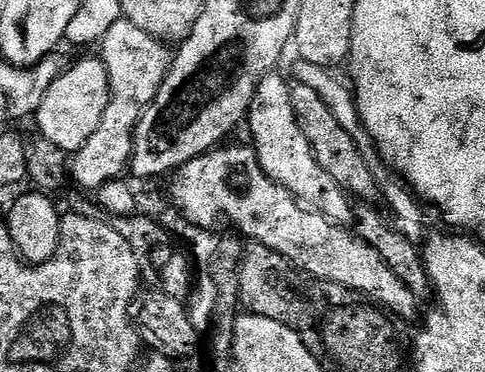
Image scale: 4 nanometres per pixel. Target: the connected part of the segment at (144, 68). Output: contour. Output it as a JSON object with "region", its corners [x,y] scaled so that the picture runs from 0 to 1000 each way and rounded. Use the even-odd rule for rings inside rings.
{"region":[[[258,54],[231,65],[231,75],[216,81],[208,102],[206,153],[227,218],[227,277],[206,339],[190,355],[181,387],[157,406],[140,446],[142,476],[153,476],[157,497],[186,516],[200,516],[219,487],[249,481],[262,465],[276,349],[295,301],[318,277],[322,247],[330,247],[355,164],[355,134],[344,116]]]}

